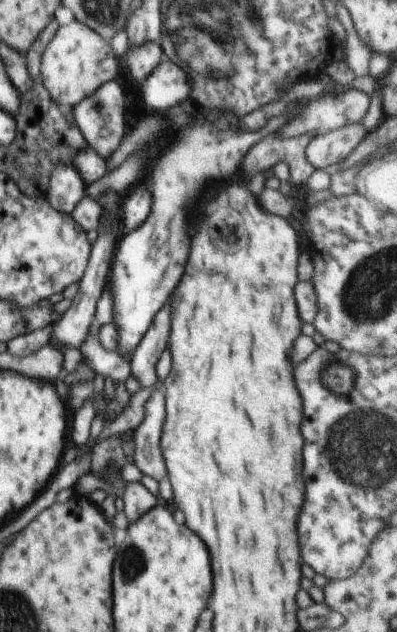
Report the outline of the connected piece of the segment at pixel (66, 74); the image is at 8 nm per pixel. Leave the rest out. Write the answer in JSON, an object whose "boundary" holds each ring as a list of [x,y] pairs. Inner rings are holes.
{"boundary":[[[73,21],[69,25],[61,25],[51,42],[42,54],[40,73],[43,86],[50,94],[52,100],[58,104],[75,107],[85,97],[91,96],[102,84],[115,80],[116,76],[123,74],[121,63],[114,55],[109,41],[100,37],[93,29],[79,21]]]}

